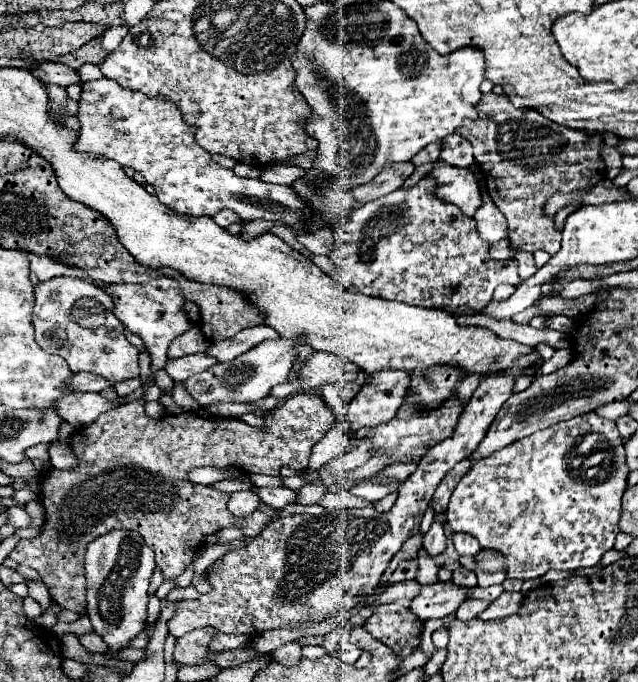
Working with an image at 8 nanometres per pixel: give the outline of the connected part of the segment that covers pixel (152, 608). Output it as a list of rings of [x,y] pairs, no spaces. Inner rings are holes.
[[[152,594],[149,596],[149,604],[148,604],[148,617],[147,617],[147,622],[145,625],[145,628],[149,626],[149,624],[153,624],[155,620],[157,619],[157,614],[159,614],[160,610],[160,600],[157,598],[155,594]]]

